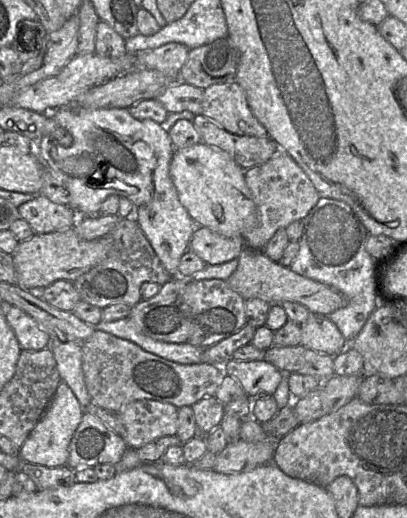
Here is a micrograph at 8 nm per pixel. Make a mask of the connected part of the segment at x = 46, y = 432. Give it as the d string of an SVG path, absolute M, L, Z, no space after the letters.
M61 382L44 414L19 448L21 460L48 467L67 466L69 444L83 413L84 408L71 388Z

